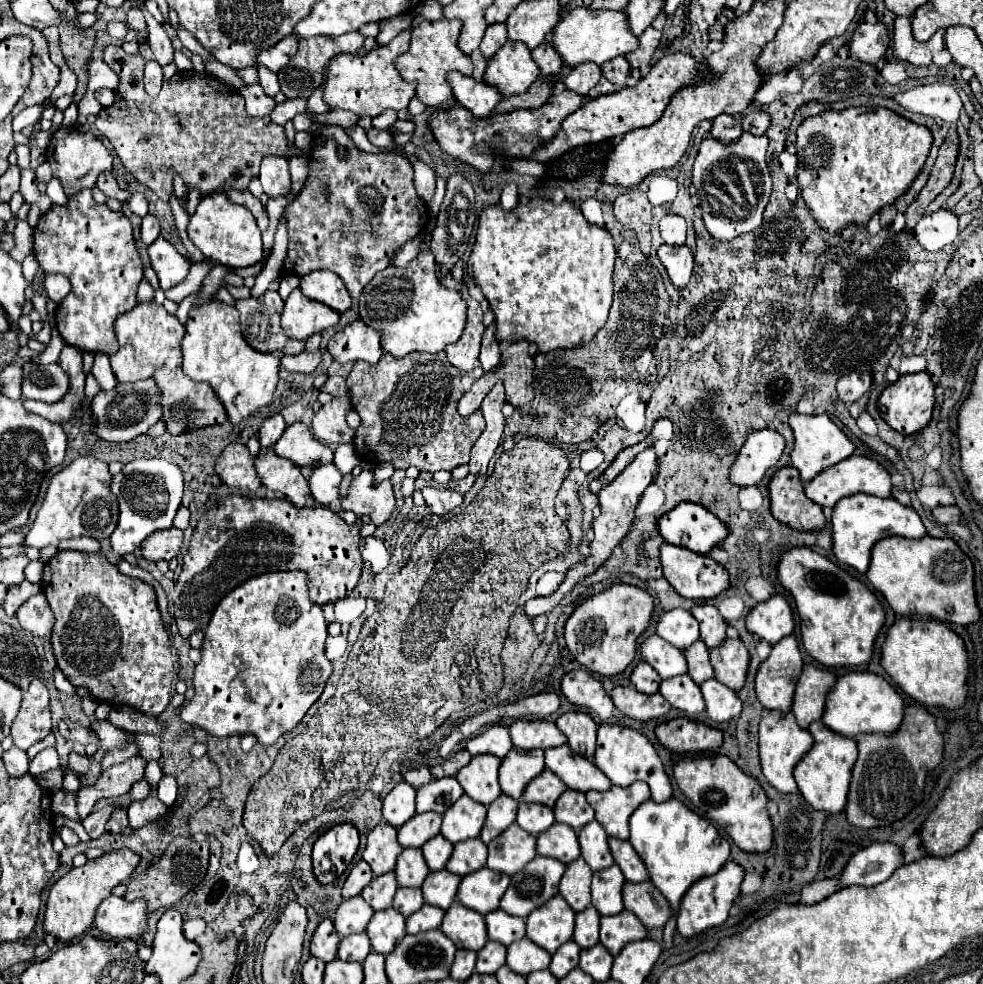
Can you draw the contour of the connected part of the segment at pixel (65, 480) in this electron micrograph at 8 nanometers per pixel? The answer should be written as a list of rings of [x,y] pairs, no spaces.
[[[80,456],[70,466],[56,472],[48,484],[38,516],[24,538],[24,546],[58,546],[62,540],[78,536],[90,536],[96,540],[110,538],[118,522],[118,502],[110,492],[110,480],[108,464],[94,456]]]

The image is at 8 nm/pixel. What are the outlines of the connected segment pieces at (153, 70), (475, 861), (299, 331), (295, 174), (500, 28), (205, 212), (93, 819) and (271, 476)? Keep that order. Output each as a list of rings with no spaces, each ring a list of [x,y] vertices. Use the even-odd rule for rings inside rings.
[[[148,62],[144,68],[144,88],[146,92],[156,98],[162,86],[162,66],[158,62]]]
[[[480,838],[454,844],[454,852],[446,864],[446,870],[458,876],[466,876],[486,866],[486,844]]]
[[[296,288],[284,302],[282,330],[294,340],[306,340],[316,332],[336,326],[338,318],[340,314],[334,314],[334,310],[326,310],[326,306],[302,298],[302,292]]]
[[[294,156],[290,160],[290,176],[292,176],[292,194],[296,196],[302,190],[308,176],[308,160],[304,156]]]
[[[494,24],[494,26],[488,26],[486,28],[486,34],[482,38],[482,44],[480,44],[480,52],[486,60],[490,60],[500,48],[502,44],[506,44],[506,26],[504,24]]]
[[[220,192],[208,194],[200,200],[196,214],[188,224],[188,236],[206,258],[230,268],[246,268],[262,260],[262,234],[254,222],[254,216],[244,206],[232,206]]]
[[[106,806],[106,808],[102,808],[102,810],[92,812],[90,816],[86,816],[86,818],[82,820],[82,826],[84,826],[84,830],[88,832],[88,836],[90,836],[92,840],[104,834],[104,824],[106,824],[106,820],[110,818],[112,810],[114,810],[114,806]]]
[[[272,448],[262,450],[254,462],[260,480],[268,490],[284,494],[284,498],[298,508],[306,506],[310,490],[308,480],[302,474],[302,468],[294,466],[292,462],[286,462],[284,458],[278,458]]]

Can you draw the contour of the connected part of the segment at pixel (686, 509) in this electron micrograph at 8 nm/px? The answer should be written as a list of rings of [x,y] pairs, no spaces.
[[[680,502],[674,510],[658,518],[658,532],[664,542],[708,554],[728,534],[728,528],[694,502]]]

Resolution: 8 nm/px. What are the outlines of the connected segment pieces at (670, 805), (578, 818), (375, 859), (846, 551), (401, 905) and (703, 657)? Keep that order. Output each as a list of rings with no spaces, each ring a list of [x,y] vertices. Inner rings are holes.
[[[646,800],[630,816],[630,844],[648,868],[650,880],[666,896],[672,912],[678,912],[684,892],[702,876],[716,874],[730,856],[730,844],[718,830],[696,812],[688,810],[680,800],[666,802]]]
[[[566,790],[558,798],[558,802],[554,806],[554,816],[556,816],[556,822],[568,824],[568,826],[572,826],[578,832],[584,824],[588,824],[590,820],[594,820],[594,810],[586,802],[584,792]]]
[[[380,822],[370,834],[368,834],[368,842],[364,848],[362,858],[370,864],[372,872],[376,876],[392,872],[396,866],[396,858],[404,848],[398,844],[396,840],[396,828]]]
[[[854,494],[838,500],[832,508],[832,552],[840,564],[852,566],[858,574],[864,574],[870,564],[872,546],[884,536],[904,536],[904,538],[922,538],[926,536],[924,524],[914,508],[896,502],[894,498],[876,498],[868,494]]]
[[[400,888],[394,896],[394,910],[398,910],[402,916],[410,916],[424,904],[422,890],[420,888]]]
[[[702,640],[688,646],[684,650],[684,656],[686,656],[686,662],[688,662],[688,676],[696,684],[702,684],[704,680],[710,680],[714,676],[710,656],[708,656],[708,648],[706,648],[706,644]]]

